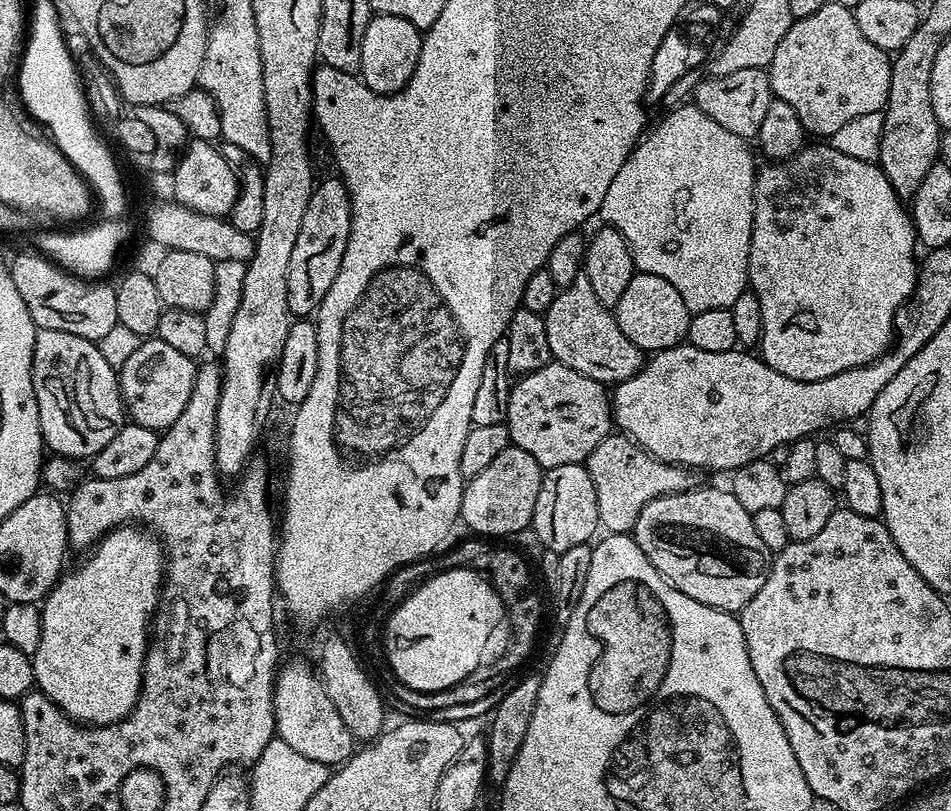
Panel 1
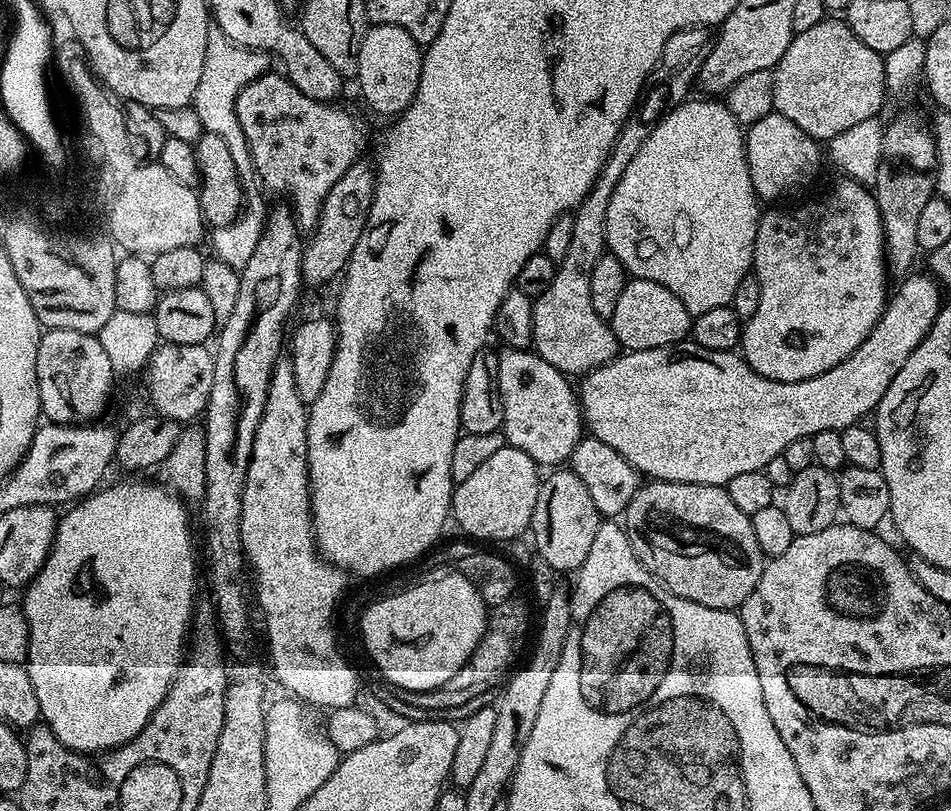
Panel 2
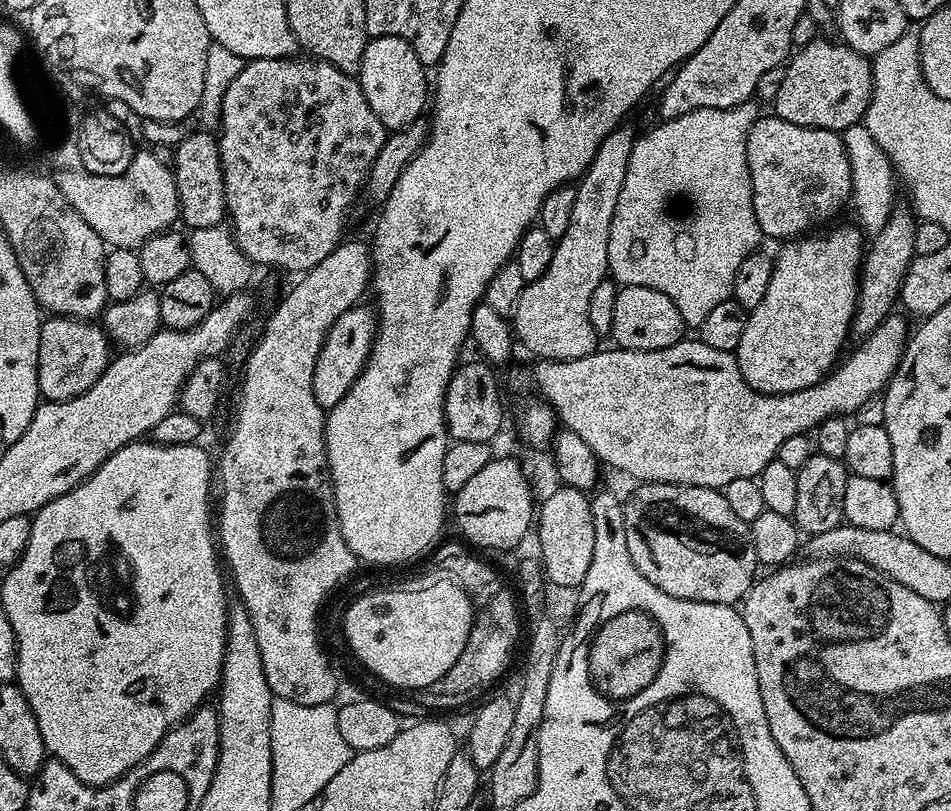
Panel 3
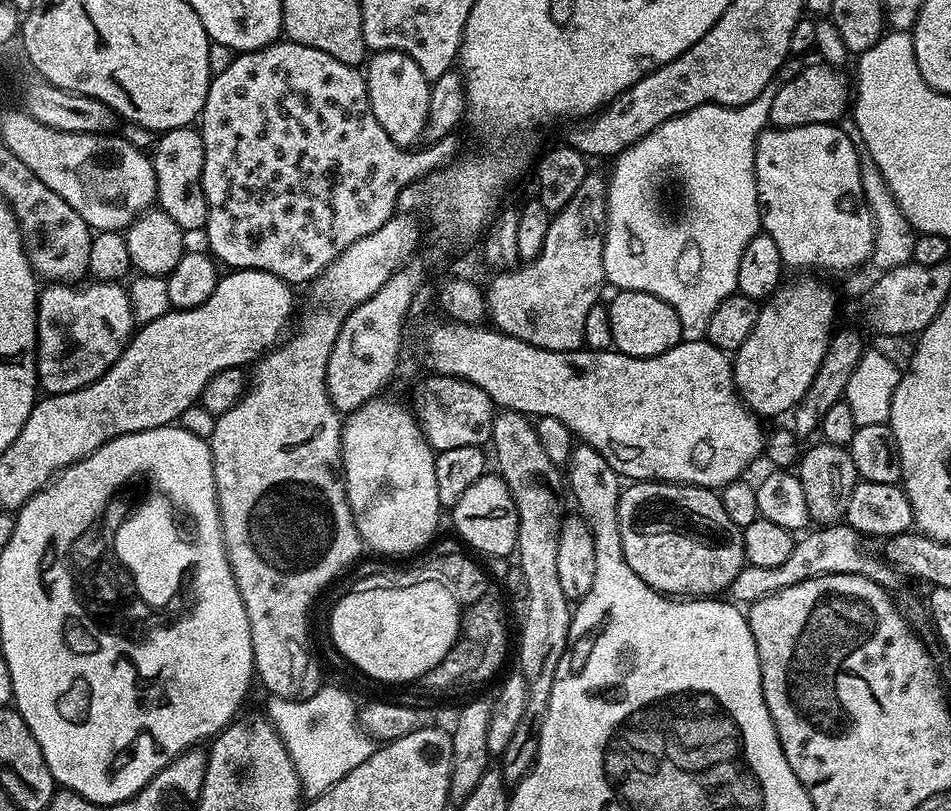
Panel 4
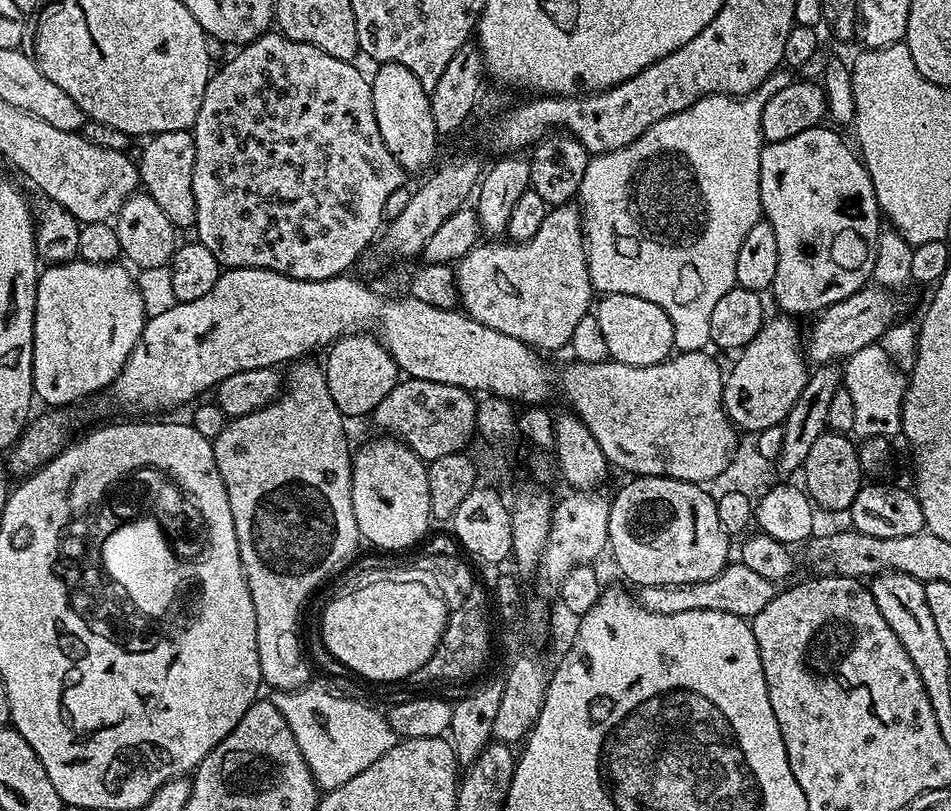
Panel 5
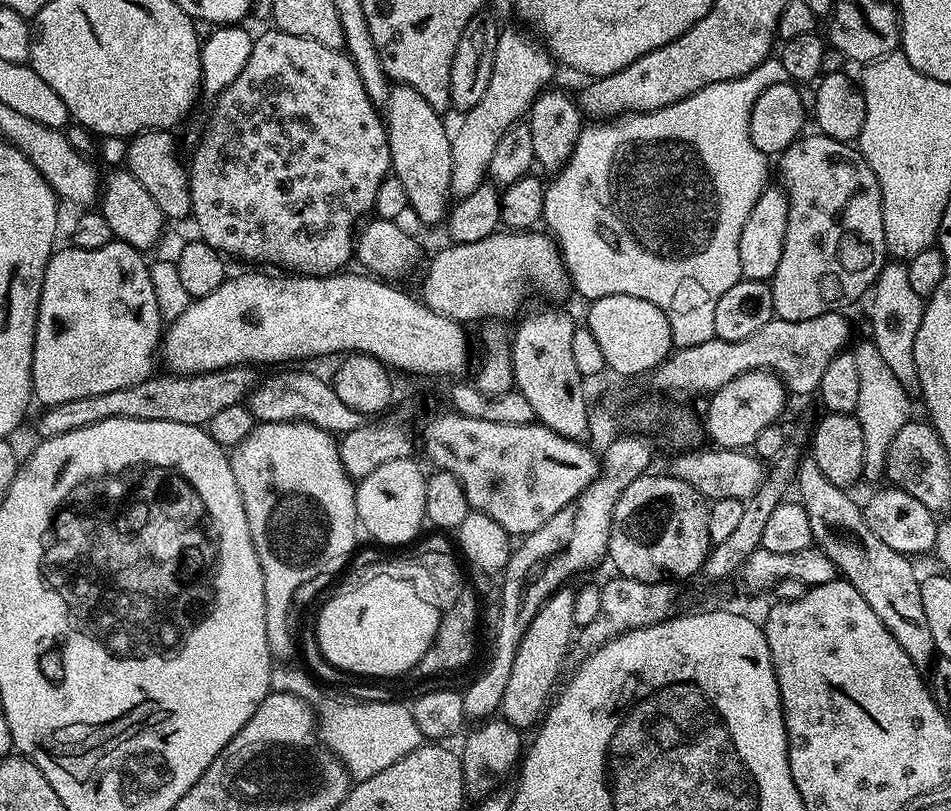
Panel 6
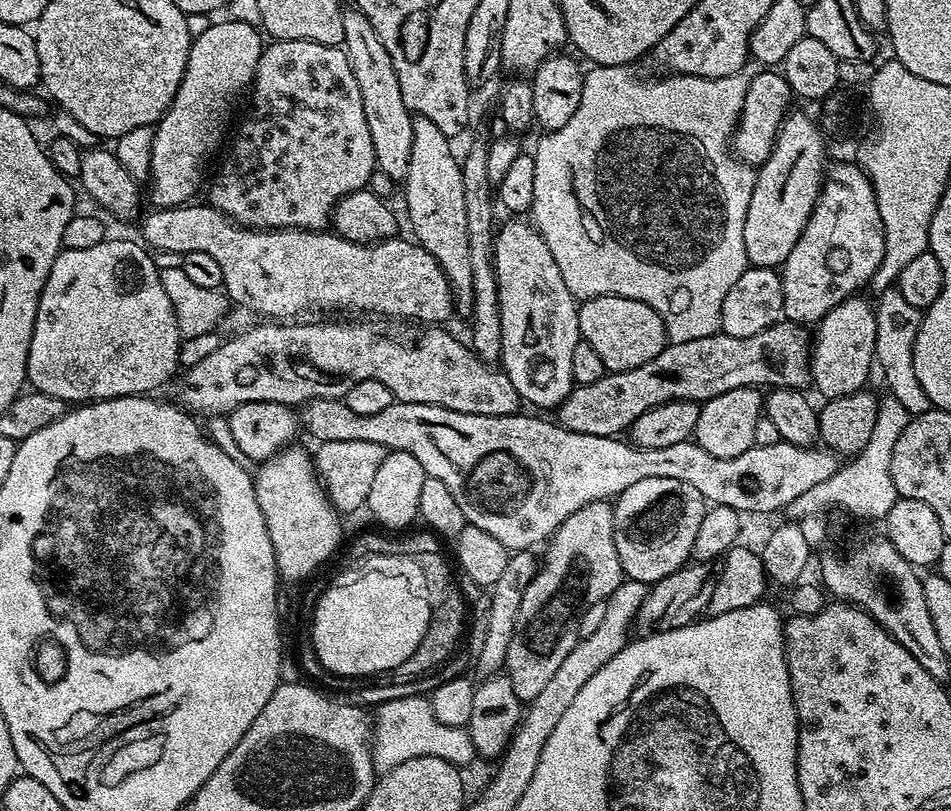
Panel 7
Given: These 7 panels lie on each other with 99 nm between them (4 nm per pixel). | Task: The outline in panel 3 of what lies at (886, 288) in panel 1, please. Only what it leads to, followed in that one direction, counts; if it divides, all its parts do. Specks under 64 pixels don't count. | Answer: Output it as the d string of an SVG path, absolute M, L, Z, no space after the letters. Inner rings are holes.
M855 223L839 224L825 227L815 234L789 238L779 245L780 253L775 253L772 262L774 274L770 274L766 298L762 298L762 302L758 302L758 306L748 312L746 330L742 330L742 342L738 342L734 353L738 370L742 370L742 378L746 378L754 390L766 394L790 394L806 390L819 384L841 359L840 351L844 343L850 340L852 315L856 312L856 299L860 294L866 236Z

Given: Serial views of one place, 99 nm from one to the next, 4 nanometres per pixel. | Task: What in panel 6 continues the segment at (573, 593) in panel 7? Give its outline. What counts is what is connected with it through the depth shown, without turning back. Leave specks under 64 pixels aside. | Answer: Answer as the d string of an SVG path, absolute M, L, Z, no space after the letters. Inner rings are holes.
M560 587L544 603L542 610L534 614L530 626L526 626L526 634L522 638L522 646L518 646L518 654L514 658L506 694L502 694L499 710L499 715L515 728L527 730L528 727L531 729L539 725L553 699L560 667L563 666L564 659L569 659L570 649L574 643L572 607L575 597L575 591L571 587Z

